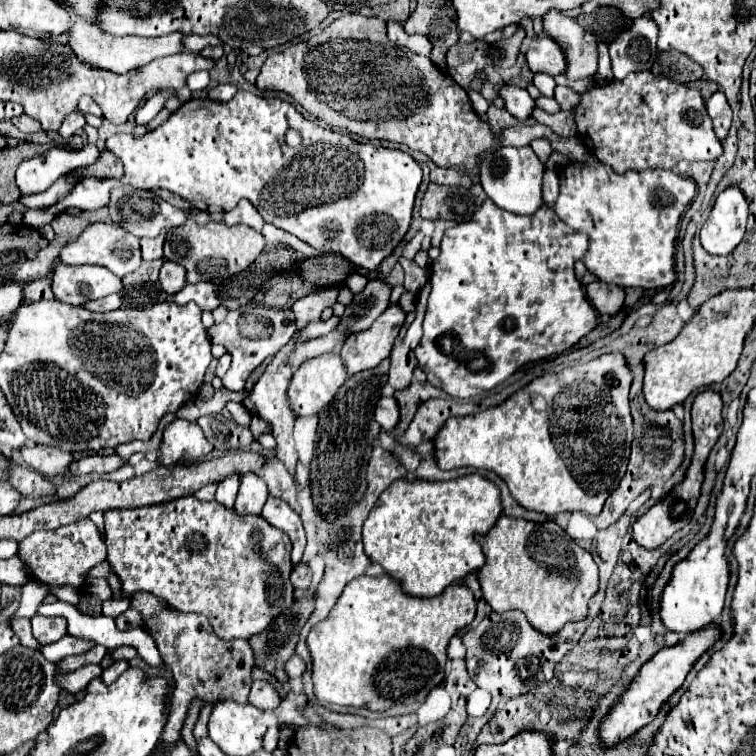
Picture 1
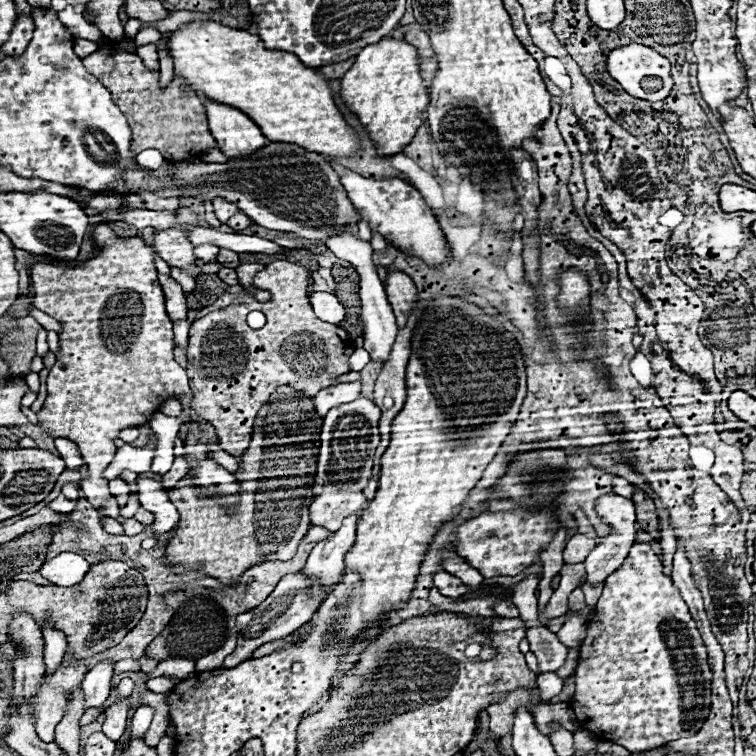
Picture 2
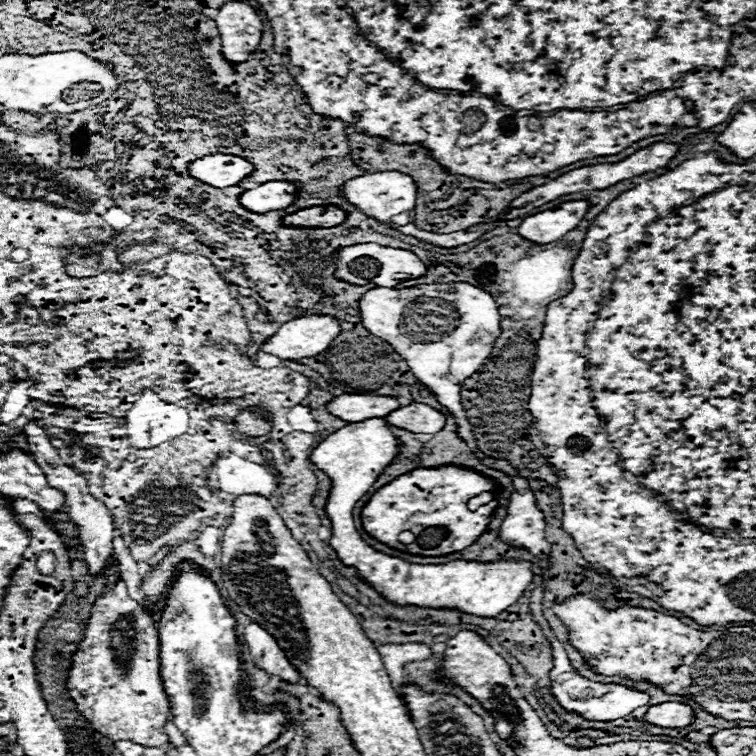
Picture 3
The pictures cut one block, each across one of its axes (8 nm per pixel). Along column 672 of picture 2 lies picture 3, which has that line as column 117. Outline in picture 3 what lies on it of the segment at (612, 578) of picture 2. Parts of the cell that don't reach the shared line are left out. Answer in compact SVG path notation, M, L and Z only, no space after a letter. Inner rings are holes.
M118 582L114 590L102 592L102 596L92 606L92 614L88 618L88 626L84 630L84 640L80 642L74 662L68 674L68 690L76 708L82 712L84 720L92 724L96 732L116 740L132 740L140 746L160 748L168 742L162 726L168 720L170 702L162 688L160 678L160 654L158 654L158 630L154 626L154 618L144 612L144 608L132 600L126 592L124 582Z

